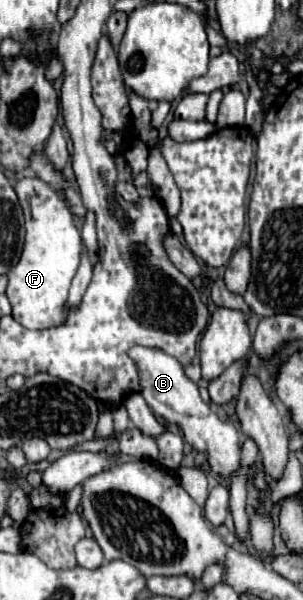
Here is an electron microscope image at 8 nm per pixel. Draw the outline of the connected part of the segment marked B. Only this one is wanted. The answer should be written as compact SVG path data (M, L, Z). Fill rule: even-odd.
M133 347L129 351L133 361L139 367L139 381L141 381L141 395L149 403L149 407L163 417L167 423L175 423L181 427L185 441L193 445L195 451L207 453L209 467L213 473L217 473L223 479L229 479L237 473L241 467L241 449L239 449L239 433L229 421L221 421L209 405L205 405L199 397L197 385L185 377L183 367L179 361L159 349L145 349L145 347Z

